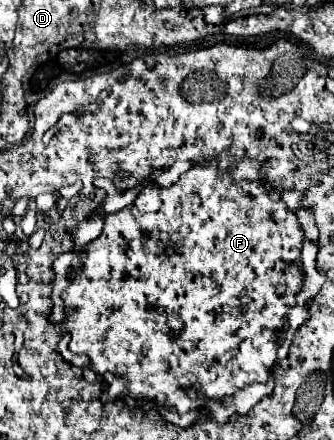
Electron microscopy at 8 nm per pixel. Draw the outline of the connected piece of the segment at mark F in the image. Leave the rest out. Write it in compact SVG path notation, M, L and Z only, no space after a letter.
M212 161L212 163L208 163L208 165L196 165L196 167L192 167L190 171L186 171L186 173L178 179L178 183L174 183L174 185L168 187L168 189L160 189L156 183L150 181L150 183L144 185L144 189L142 189L140 195L136 197L134 205L122 209L120 213L106 215L102 235L88 247L88 255L86 255L86 259L84 259L82 273L78 273L78 275L74 277L74 283L62 293L62 299L64 299L64 305L66 305L64 311L66 311L66 317L68 317L66 323L64 323L64 327L66 327L66 331L72 335L72 341L70 341L68 347L70 347L74 353L86 353L86 355L90 357L90 365L92 365L92 369L94 369L96 373L104 375L106 371L112 371L112 373L118 375L118 377L126 377L126 379L130 381L130 393L122 393L124 399L126 399L126 395L132 395L134 399L146 399L146 401L152 401L152 403L158 403L158 405L174 405L174 407L178 409L178 413L186 413L188 409L206 407L206 405L202 403L202 397L224 399L226 395L234 395L238 389L250 385L252 381L266 381L266 379L268 379L268 369L276 363L276 351L278 351L278 347L282 345L282 339L284 339L286 313L288 313L288 309L296 303L296 301L294 301L294 295L300 291L300 277L302 277L302 273L300 273L300 269L298 269L298 263L300 263L300 243L302 243L302 239L304 239L304 233L302 233L302 229L300 229L300 225L298 225L298 219L296 219L296 215L294 215L292 211L288 211L288 209L284 207L280 195L276 195L272 189L268 191L264 185L260 185L260 181L238 183L238 185L232 183L228 175L218 175L218 171L216 171L216 161Z

